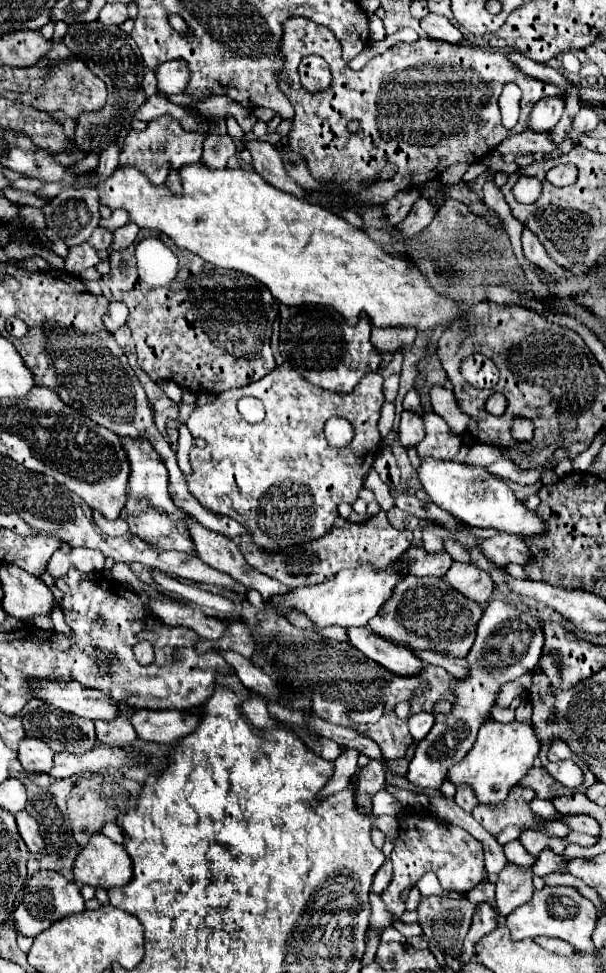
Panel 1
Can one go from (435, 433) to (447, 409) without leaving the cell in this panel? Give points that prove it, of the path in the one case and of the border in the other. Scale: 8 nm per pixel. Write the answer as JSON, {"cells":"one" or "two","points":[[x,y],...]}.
{"cells":"two","points":[[433,411],[446,421],[454,433],[462,436]]}

